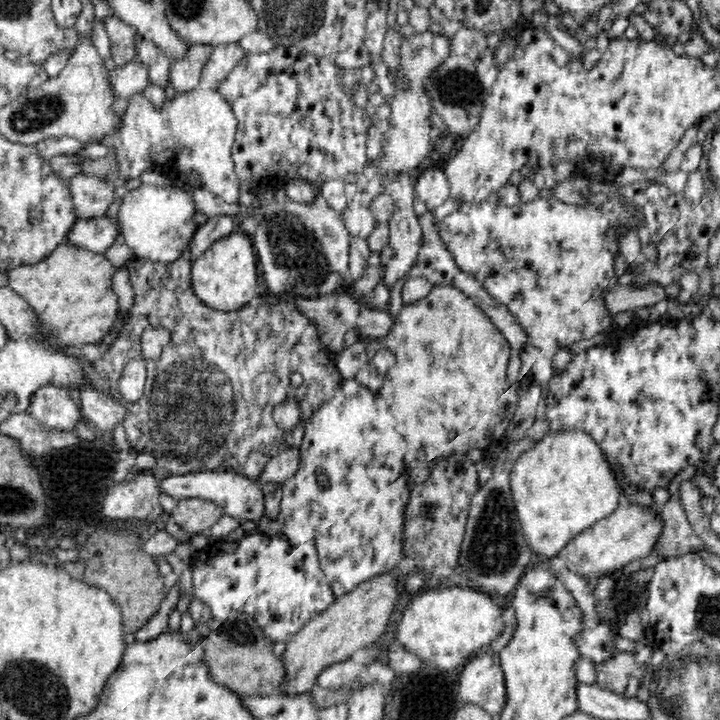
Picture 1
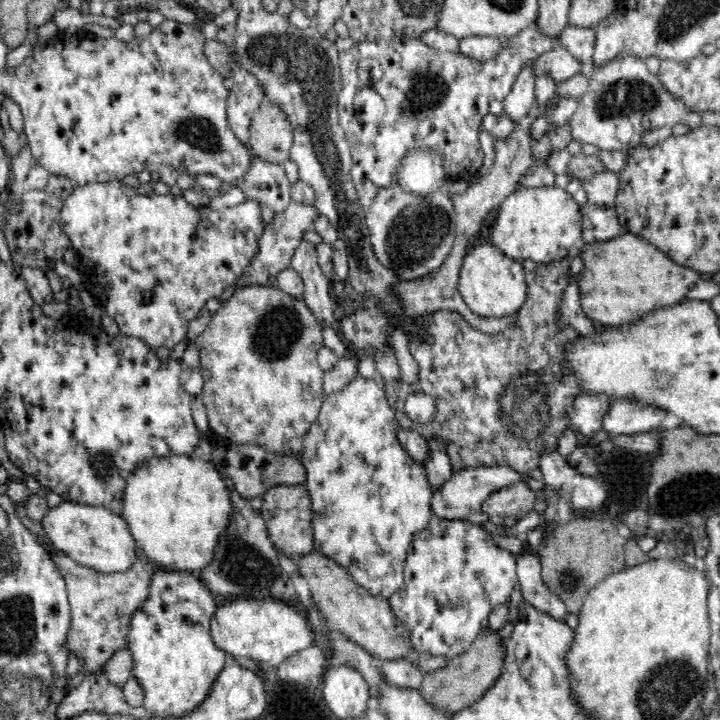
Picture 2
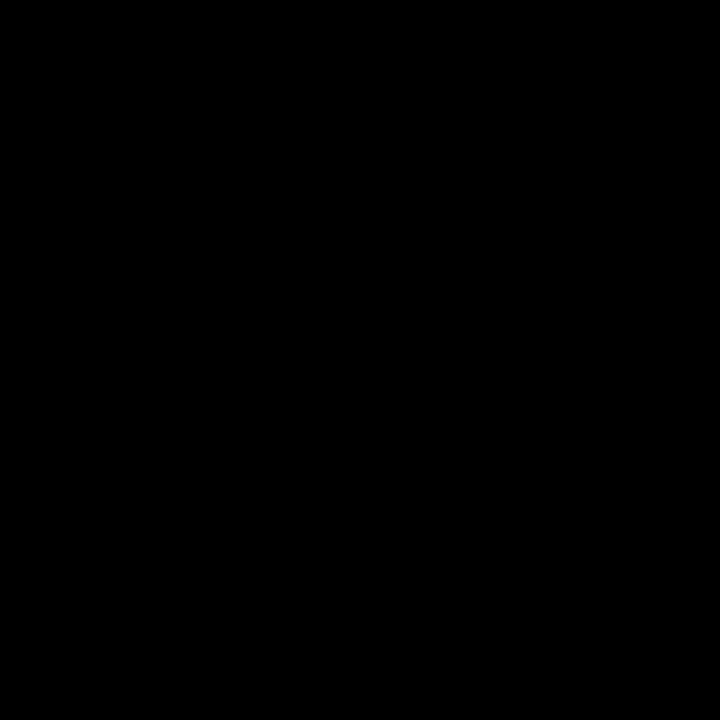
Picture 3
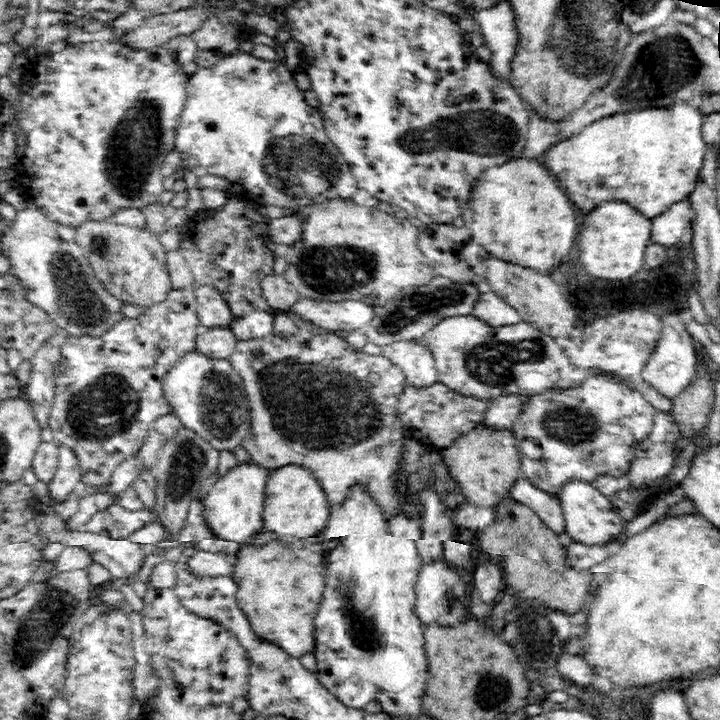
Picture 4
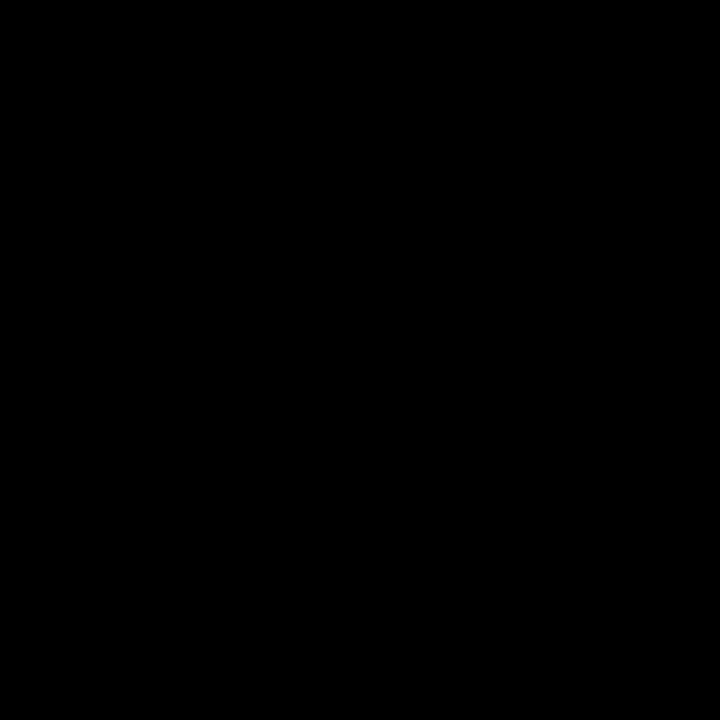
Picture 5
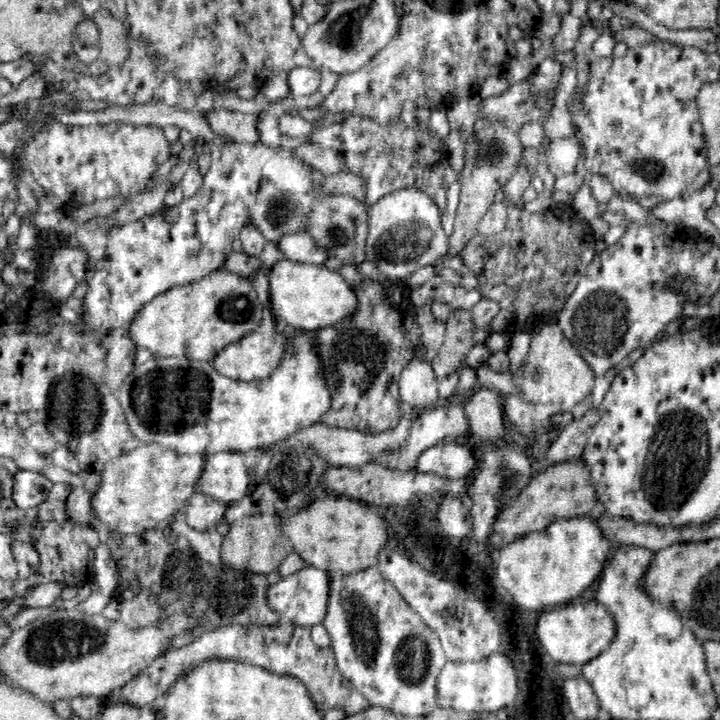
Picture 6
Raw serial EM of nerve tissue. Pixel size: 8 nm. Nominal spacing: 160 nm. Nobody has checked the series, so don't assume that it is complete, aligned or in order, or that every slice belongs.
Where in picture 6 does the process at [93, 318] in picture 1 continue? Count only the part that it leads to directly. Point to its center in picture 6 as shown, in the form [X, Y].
[197, 321]

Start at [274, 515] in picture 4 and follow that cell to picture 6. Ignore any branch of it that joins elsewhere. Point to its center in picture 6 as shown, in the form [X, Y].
[258, 356]

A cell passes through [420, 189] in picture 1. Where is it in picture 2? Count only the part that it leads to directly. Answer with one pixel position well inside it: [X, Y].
[266, 183]

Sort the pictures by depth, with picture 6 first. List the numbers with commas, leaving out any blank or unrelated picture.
6, 4, 2, 1

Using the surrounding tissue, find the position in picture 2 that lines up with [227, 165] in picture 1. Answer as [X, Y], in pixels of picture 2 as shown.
[485, 159]

